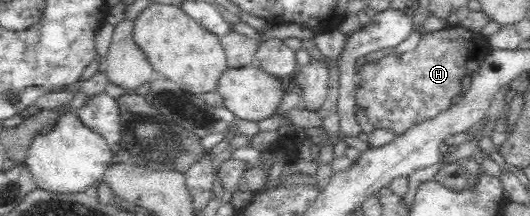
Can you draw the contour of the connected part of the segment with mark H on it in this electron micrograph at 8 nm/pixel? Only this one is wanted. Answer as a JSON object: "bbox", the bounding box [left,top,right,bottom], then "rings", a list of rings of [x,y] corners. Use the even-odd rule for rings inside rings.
{"bbox":[355,26,488,135],"rings":[[[447,26],[439,31],[423,33],[416,48],[409,52],[391,53],[381,59],[361,62],[357,80],[362,80],[362,84],[356,87],[355,101],[364,108],[368,122],[374,128],[392,130],[397,135],[404,134],[411,126],[434,118],[451,107],[452,98],[462,93],[461,79],[479,70],[488,49],[487,39],[480,32],[462,27]]]}

